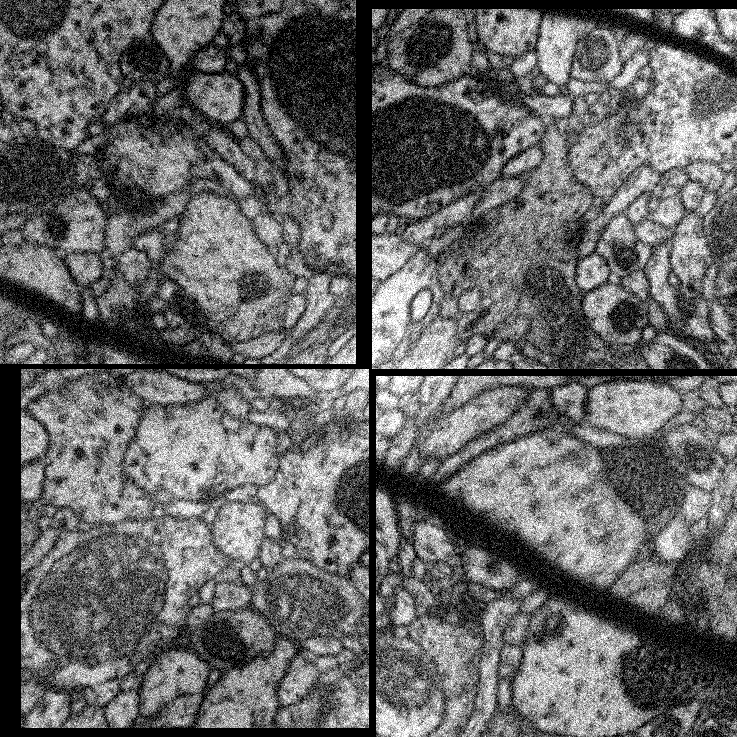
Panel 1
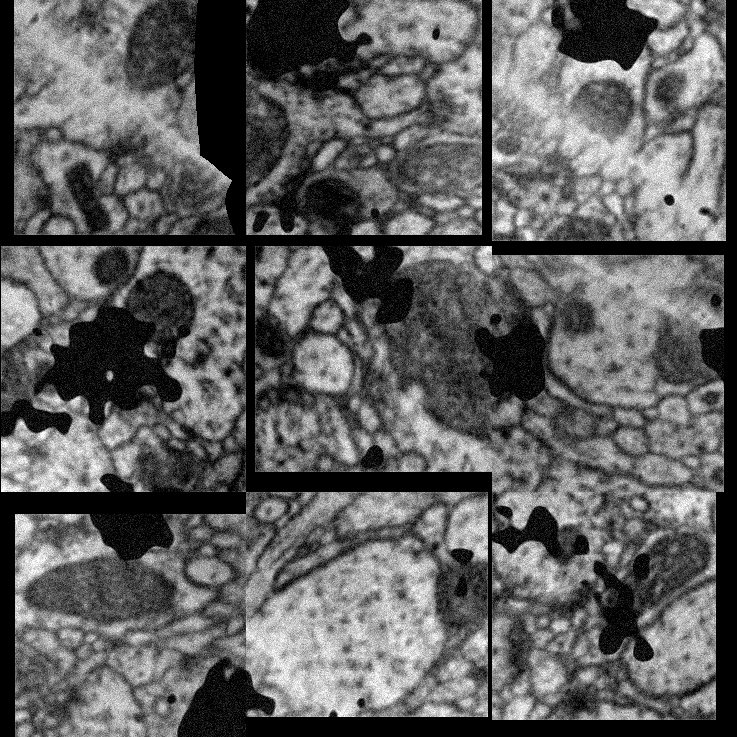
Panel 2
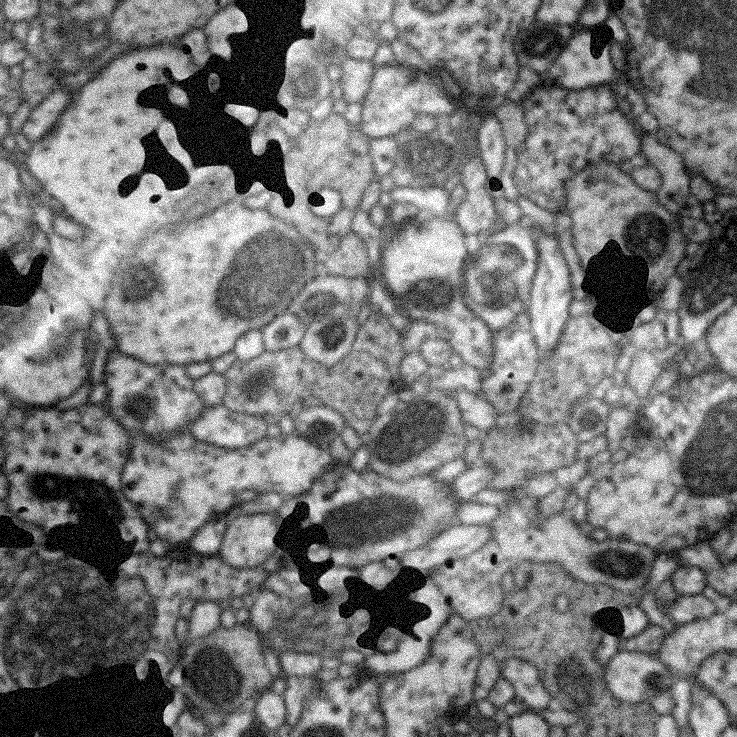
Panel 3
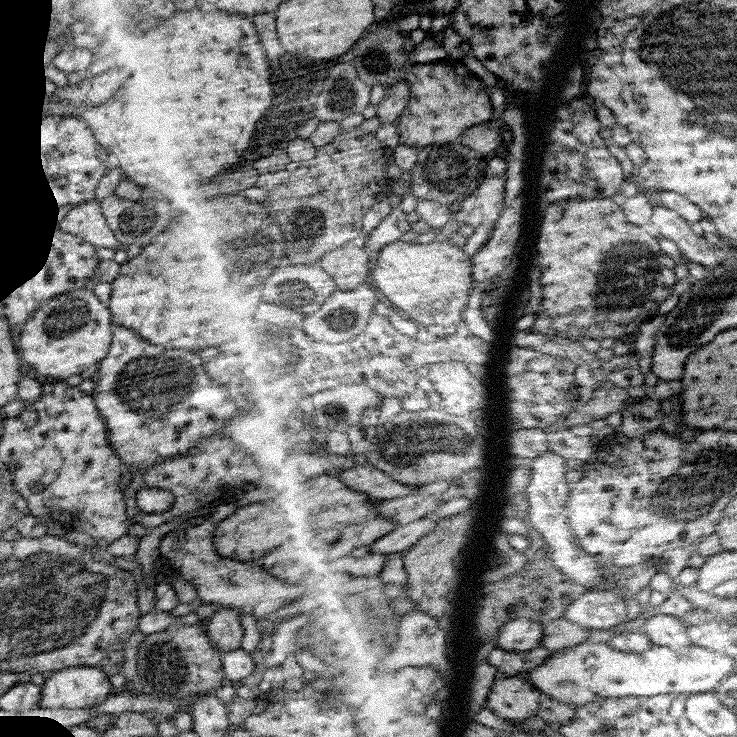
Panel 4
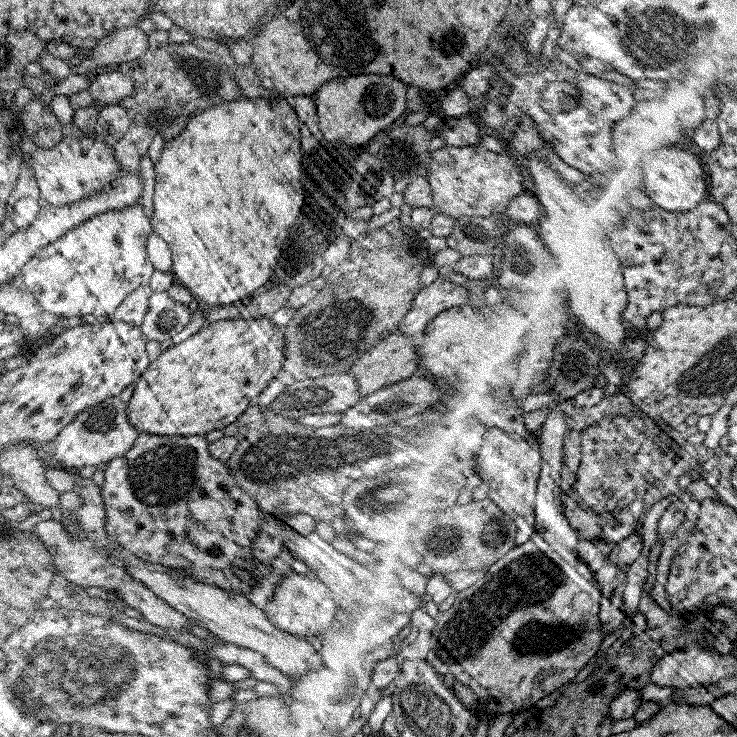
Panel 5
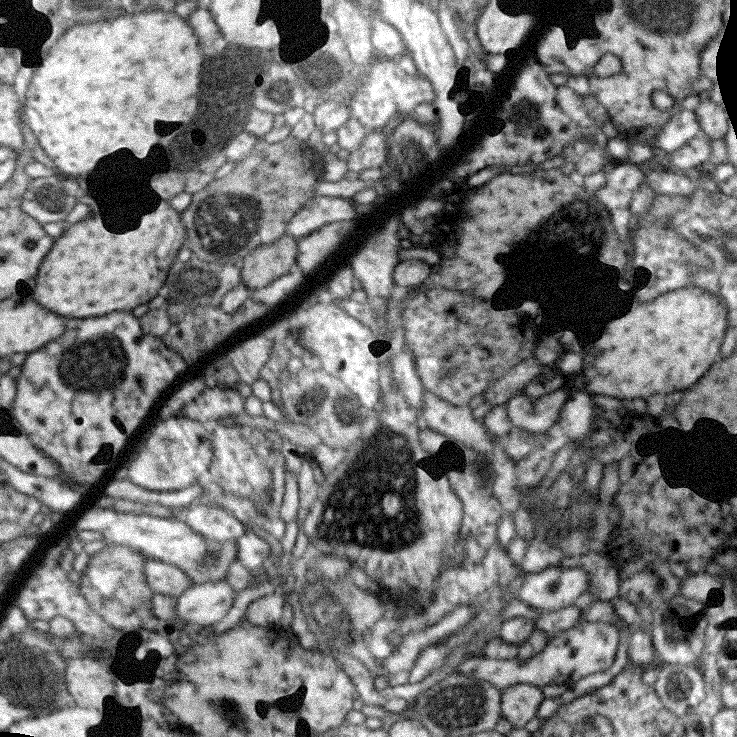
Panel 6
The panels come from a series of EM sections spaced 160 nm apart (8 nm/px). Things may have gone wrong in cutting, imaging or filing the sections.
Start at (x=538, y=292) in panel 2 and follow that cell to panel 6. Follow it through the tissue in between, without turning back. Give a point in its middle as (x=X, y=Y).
(x=9, y=197)

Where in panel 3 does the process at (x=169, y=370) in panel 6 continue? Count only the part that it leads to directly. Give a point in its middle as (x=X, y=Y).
(x=159, y=399)

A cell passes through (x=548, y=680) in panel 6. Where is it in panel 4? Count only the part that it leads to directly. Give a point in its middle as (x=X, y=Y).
(x=584, y=675)

